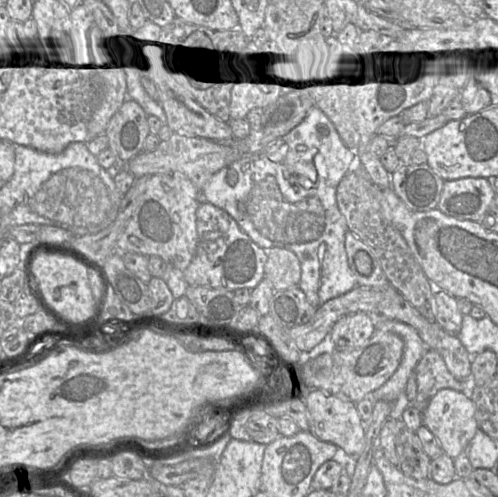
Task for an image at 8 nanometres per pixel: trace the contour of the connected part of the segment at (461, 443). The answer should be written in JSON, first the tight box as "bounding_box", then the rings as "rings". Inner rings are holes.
{"bounding_box":[421,389,478,459],"rings":[[[441,389],[430,399],[426,409],[421,413],[423,425],[437,438],[443,453],[452,459],[467,450],[478,430],[475,405],[468,391]]]}

